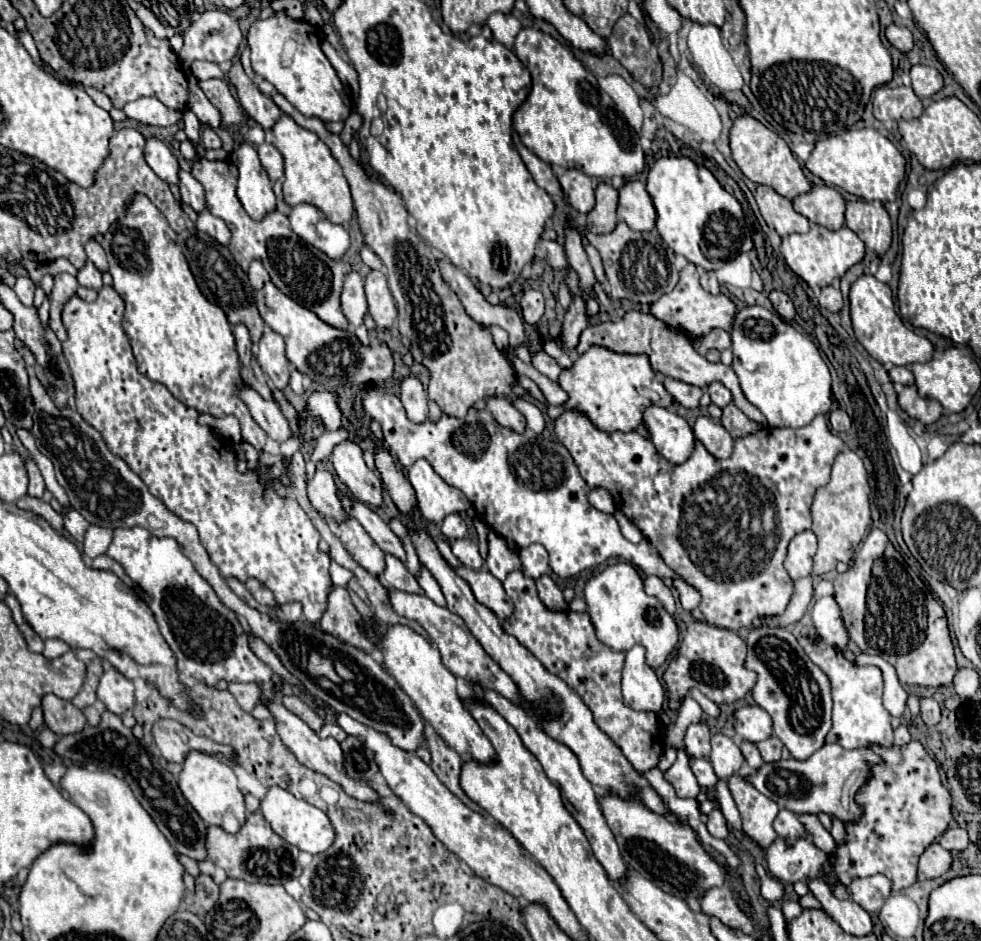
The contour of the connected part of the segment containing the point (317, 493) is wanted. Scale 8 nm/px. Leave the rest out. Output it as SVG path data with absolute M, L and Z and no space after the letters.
M316 470L314 478L308 480L308 498L324 518L330 518L336 524L342 524L344 520L350 518L340 502L336 480L326 470Z

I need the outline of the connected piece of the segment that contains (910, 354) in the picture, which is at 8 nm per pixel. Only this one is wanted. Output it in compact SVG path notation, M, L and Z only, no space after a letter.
M860 276L852 284L852 296L850 296L850 314L852 314L852 326L858 342L866 348L866 352L882 362L882 364L894 364L894 366L908 366L916 362L928 362L934 358L934 346L928 338L914 334L910 328L904 326L900 316L894 310L892 290L888 284L876 280L874 276Z

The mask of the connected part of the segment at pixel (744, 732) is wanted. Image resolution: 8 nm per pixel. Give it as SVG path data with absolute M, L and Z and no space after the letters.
M740 706L732 716L734 728L744 740L756 744L772 734L772 720L760 706Z

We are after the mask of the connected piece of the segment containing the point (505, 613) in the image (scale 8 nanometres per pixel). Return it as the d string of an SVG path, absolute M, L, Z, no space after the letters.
M464 566L456 568L456 572L470 584L476 600L488 606L500 618L500 622L512 616L512 600L508 600L508 594L504 592L504 586L500 580L496 580L496 576L492 576L488 570L476 572Z

